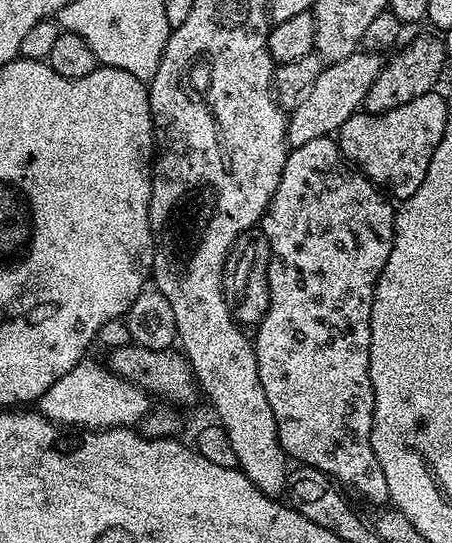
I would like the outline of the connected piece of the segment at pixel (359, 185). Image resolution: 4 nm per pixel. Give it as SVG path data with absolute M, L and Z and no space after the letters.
M329 135L316 137L316 141L304 141L304 145L293 148L286 156L284 173L280 175L280 185L276 185L276 193L260 220L261 231L267 235L270 246L270 263L266 271L270 300L266 315L256 324L258 332L252 335L260 385L264 385L264 397L268 397L268 405L272 405L272 417L276 417L278 440L286 450L287 456L295 464L314 467L317 471L324 472L341 484L347 492L355 491L360 498L367 499L370 503L382 503L378 505L389 504L390 494L388 481L384 478L384 469L380 469L380 461L376 461L376 453L372 453L370 444L374 416L374 390L370 376L370 314L378 278L388 261L388 253L392 253L395 214L395 204L374 186L368 176L352 166L350 160L338 148L337 138Z

